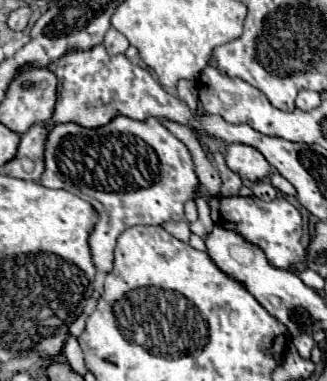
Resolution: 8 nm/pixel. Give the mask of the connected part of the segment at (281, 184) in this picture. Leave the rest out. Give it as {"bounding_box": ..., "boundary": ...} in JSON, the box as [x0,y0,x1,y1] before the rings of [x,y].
{"bounding_box":[270,173,296,197],"boundary":[[[272,173],[272,175],[270,175],[270,183],[272,183],[278,191],[282,191],[284,195],[292,195],[292,197],[296,195],[296,193],[294,193],[294,185],[290,185],[290,181],[286,181],[280,173]]]}

